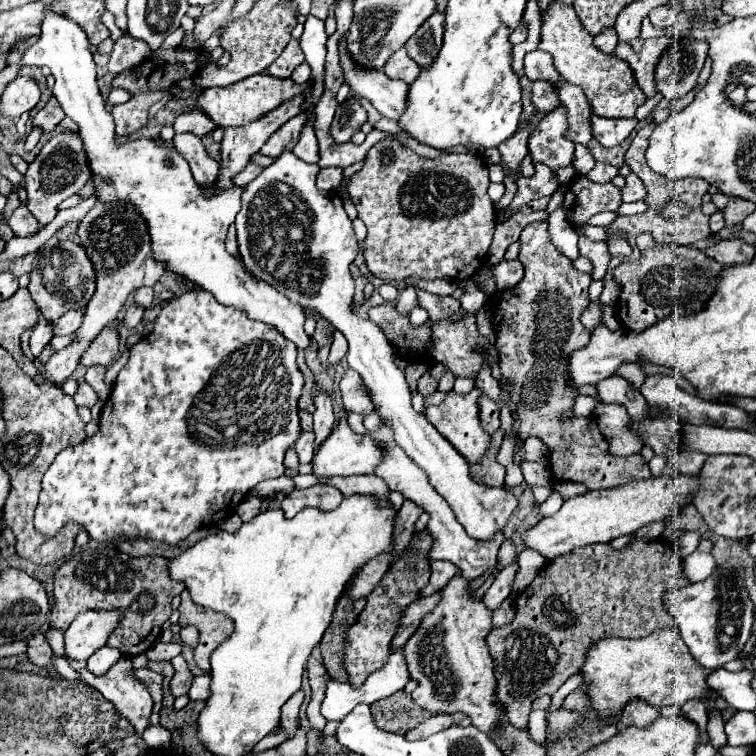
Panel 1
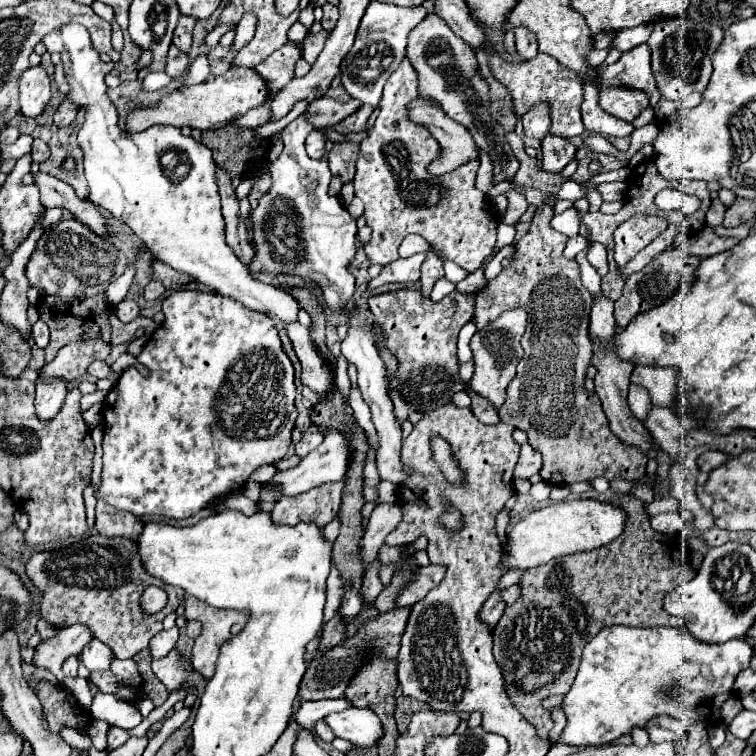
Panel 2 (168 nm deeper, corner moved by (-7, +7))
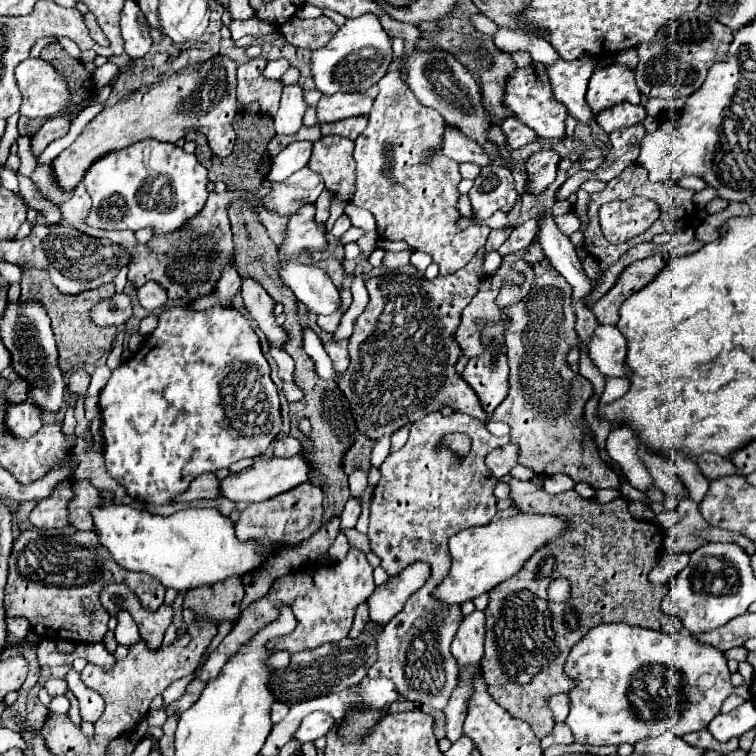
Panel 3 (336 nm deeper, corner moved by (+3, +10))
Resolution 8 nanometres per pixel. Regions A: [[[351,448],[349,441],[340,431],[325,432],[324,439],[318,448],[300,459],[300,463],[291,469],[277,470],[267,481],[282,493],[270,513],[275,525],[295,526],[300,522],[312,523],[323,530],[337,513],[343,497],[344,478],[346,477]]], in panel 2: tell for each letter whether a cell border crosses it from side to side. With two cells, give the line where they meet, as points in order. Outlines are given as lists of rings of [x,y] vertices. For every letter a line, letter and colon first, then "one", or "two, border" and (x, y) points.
A: two, border (342, 482), (340, 480), (324, 482), (293, 496), (282, 496)

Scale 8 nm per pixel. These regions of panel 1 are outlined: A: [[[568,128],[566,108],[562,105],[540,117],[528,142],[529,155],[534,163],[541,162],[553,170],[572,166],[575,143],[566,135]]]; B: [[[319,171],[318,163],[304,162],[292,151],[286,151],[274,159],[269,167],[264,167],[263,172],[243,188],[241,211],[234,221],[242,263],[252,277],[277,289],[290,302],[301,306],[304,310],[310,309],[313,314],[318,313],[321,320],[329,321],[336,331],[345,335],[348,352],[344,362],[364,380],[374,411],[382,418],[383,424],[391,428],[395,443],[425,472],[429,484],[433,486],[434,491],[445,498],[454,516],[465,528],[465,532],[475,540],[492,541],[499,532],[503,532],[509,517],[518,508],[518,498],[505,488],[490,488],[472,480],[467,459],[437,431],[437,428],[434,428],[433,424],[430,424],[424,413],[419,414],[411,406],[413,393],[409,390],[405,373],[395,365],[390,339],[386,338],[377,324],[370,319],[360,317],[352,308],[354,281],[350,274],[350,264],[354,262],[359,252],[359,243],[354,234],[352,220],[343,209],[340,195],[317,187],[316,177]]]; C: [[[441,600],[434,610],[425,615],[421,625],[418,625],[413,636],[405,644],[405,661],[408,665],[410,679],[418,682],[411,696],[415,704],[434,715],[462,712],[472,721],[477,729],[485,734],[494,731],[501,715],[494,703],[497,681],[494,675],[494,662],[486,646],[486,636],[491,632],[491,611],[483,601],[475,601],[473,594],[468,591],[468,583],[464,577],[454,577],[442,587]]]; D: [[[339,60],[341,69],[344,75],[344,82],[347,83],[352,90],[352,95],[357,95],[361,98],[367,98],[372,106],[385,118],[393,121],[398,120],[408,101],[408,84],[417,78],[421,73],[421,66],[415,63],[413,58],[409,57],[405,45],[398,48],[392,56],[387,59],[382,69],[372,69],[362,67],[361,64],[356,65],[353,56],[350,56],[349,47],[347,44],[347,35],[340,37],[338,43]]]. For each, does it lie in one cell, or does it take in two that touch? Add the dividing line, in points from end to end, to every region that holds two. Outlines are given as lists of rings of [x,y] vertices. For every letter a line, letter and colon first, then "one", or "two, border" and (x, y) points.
A: one
B: one
C: one
D: two, border (382, 69), (390, 78), (400, 79), (407, 85)

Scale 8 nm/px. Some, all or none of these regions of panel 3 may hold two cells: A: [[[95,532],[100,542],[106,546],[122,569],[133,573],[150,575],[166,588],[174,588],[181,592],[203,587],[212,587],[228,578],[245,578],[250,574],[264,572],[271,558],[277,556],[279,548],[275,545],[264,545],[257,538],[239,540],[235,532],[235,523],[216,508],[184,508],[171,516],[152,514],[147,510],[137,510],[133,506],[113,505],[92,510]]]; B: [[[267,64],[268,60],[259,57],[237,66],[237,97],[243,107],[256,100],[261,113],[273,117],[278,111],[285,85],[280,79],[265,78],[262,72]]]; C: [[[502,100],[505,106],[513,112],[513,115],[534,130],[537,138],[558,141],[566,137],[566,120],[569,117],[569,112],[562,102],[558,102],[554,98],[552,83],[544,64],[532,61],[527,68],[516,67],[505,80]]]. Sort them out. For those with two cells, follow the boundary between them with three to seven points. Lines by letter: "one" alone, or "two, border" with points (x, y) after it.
A: one
B: one
C: one

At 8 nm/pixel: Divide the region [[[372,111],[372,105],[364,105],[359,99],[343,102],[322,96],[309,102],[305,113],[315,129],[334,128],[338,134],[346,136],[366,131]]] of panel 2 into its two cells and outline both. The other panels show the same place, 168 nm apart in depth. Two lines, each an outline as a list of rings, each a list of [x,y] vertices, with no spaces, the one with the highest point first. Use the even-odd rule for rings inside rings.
[[[322,96],[309,102],[305,113],[315,129],[323,130],[324,127],[334,128],[337,123],[356,113],[361,105],[363,104],[359,99],[351,98],[348,102],[343,102]]]
[[[363,104],[360,109],[356,110],[356,113],[352,113],[352,115],[349,115],[343,121],[337,123],[334,129],[338,134],[344,136],[348,135],[348,133],[362,133],[367,129],[367,123],[370,115],[372,115],[372,111],[374,111],[372,105]]]

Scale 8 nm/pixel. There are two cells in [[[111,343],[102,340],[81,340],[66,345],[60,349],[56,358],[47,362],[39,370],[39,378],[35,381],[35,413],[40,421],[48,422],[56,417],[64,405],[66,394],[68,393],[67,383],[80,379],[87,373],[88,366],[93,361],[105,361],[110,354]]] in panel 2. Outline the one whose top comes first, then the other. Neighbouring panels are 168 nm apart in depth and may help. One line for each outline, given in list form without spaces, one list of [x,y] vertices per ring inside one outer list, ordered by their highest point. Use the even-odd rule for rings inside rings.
[[[81,340],[60,349],[56,358],[39,370],[41,380],[61,380],[67,383],[80,379],[93,361],[105,361],[111,343],[102,340]]]
[[[61,380],[35,381],[35,413],[40,421],[48,422],[56,417],[64,405],[67,384]]]

